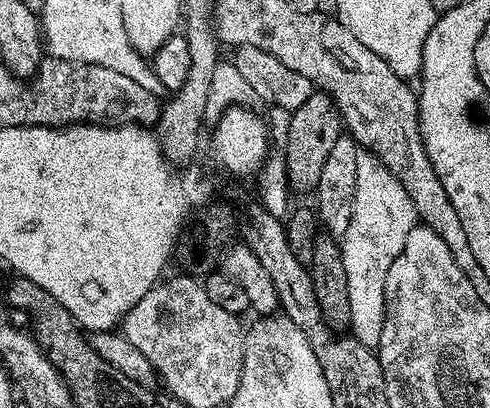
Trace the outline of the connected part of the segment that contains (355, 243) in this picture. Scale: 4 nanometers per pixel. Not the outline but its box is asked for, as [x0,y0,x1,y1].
[340,151,419,350]

